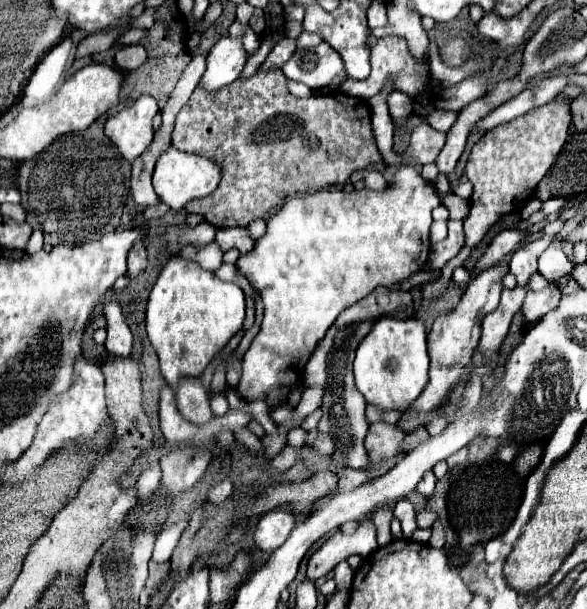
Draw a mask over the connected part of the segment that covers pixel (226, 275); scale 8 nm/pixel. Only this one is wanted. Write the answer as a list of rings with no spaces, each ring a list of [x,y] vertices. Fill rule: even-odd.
[[[222,263],[220,269],[216,271],[216,275],[218,275],[222,281],[230,281],[230,283],[240,285],[240,287],[244,289],[244,293],[248,293],[248,295],[254,299],[254,291],[252,291],[250,283],[248,283],[246,279],[242,279],[242,277],[236,275],[236,267],[234,267],[234,265],[230,265],[230,263]]]

